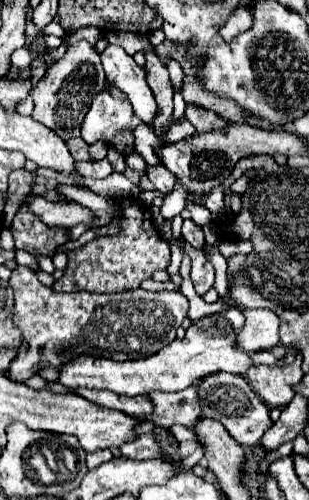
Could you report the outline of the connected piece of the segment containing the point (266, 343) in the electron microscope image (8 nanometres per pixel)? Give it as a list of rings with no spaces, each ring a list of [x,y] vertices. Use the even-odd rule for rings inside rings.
[[[252,309],[244,311],[246,323],[238,337],[238,345],[250,349],[272,349],[280,343],[280,319],[274,311]]]

